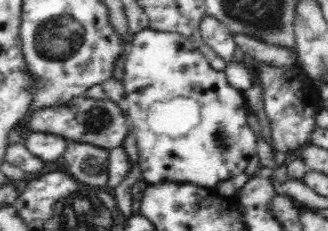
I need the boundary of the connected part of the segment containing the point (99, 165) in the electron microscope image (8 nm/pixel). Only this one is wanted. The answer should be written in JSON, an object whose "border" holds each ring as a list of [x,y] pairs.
{"border":[[[70,141],[63,160],[72,177],[92,186],[103,186],[108,182],[109,149],[92,144]]]}

